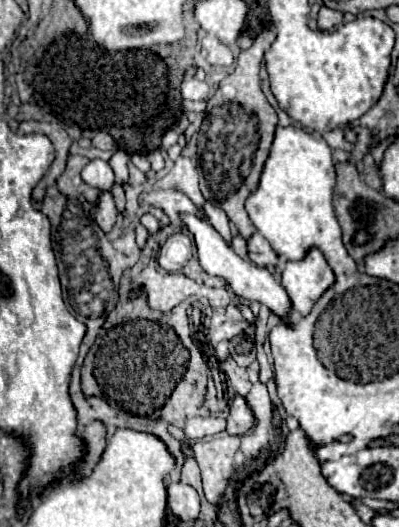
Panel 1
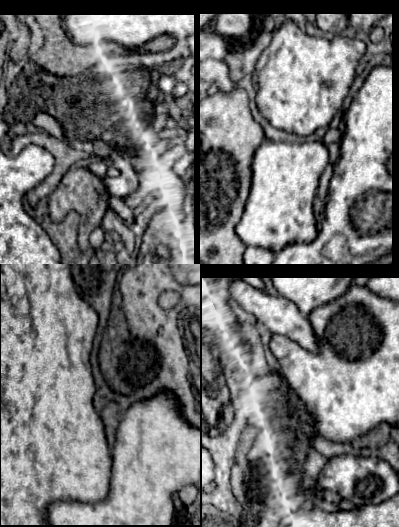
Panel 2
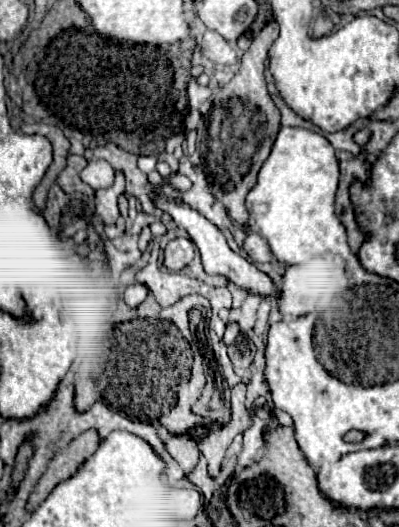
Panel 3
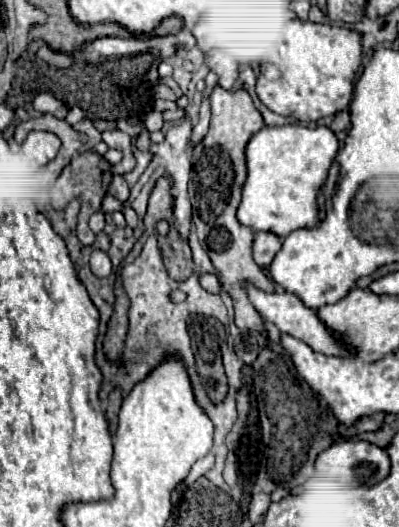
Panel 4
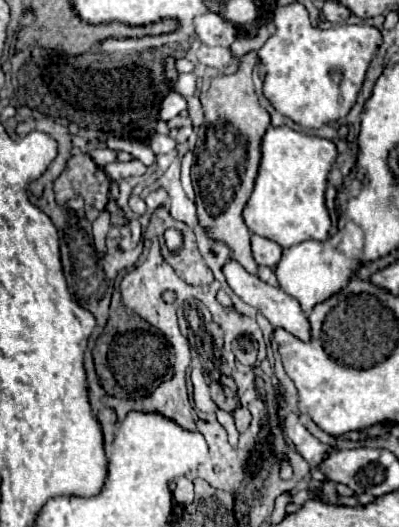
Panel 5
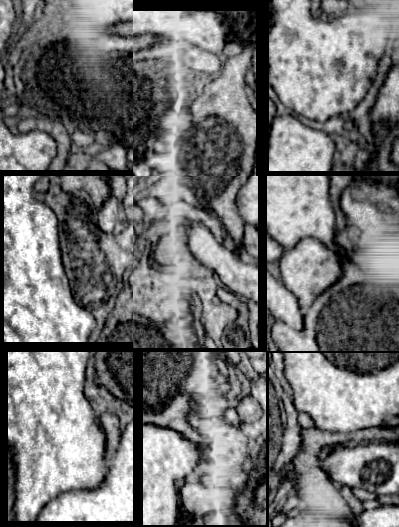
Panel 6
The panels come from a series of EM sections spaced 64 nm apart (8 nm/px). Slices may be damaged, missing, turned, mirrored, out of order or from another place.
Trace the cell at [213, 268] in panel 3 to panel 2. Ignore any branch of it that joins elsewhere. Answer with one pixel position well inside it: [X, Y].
[281, 316]

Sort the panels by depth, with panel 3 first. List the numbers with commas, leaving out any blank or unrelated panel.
3, 1, 6, 5, 2, 4

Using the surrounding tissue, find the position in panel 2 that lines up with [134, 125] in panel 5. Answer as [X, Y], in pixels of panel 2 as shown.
[133, 144]

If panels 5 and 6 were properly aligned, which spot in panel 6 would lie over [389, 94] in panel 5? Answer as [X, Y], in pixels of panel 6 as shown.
[391, 85]

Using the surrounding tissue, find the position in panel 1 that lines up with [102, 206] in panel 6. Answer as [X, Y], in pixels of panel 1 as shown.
[98, 211]

